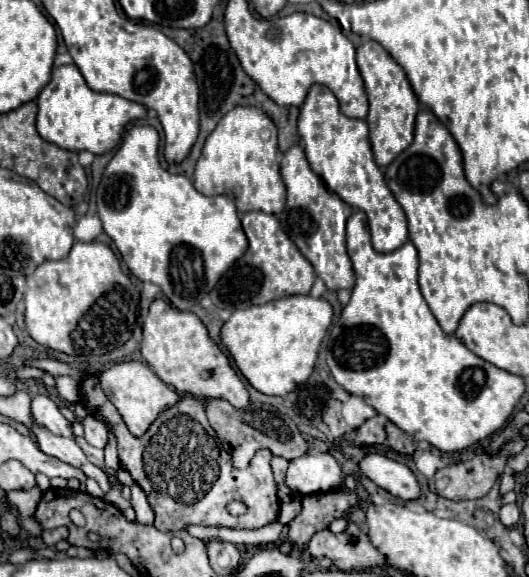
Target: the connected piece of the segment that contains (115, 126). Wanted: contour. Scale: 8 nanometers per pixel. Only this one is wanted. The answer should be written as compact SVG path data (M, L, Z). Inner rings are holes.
M62 65L52 71L50 83L38 95L38 121L36 129L44 141L50 141L68 151L90 151L94 155L104 155L112 151L120 137L122 129L136 119L146 117L146 107L134 101L128 101L112 93L92 91L80 69L76 65Z

